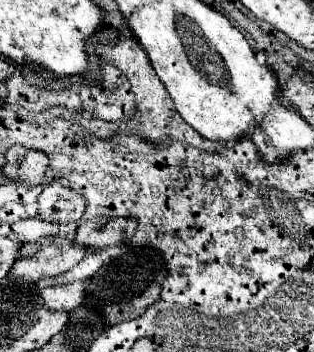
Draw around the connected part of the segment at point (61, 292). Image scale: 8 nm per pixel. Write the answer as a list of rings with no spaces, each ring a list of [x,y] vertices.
[[[84,283],[54,285],[40,291],[42,303],[50,311],[74,311],[84,299]]]

